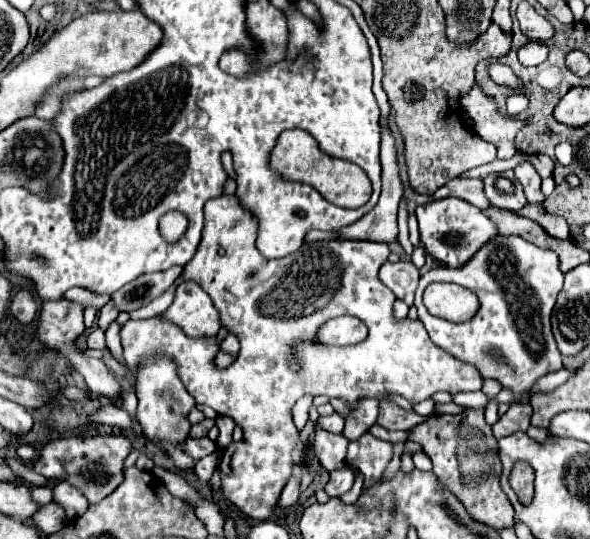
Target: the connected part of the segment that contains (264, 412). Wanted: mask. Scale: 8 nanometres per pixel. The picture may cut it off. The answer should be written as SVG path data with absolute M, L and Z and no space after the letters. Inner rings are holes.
M222 195L222 197L206 201L206 205L204 205L204 233L202 233L202 241L198 245L196 255L184 267L182 275L174 281L174 287L170 287L170 291L166 291L166 295L160 295L158 299L154 299L146 307L130 313L132 319L144 319L144 321L130 319L122 327L120 335L122 335L124 359L128 361L132 371L136 371L138 365L148 355L166 353L172 359L176 359L178 375L180 375L182 383L186 385L188 393L198 403L208 405L216 413L228 415L236 423L242 425L242 429L244 429L242 441L231 443L230 467L226 467L228 472L218 470L222 477L222 489L224 489L226 499L232 501L238 509L242 509L248 517L258 519L258 521L266 521L276 511L280 493L286 487L292 469L296 467L292 453L298 447L300 438L290 411L292 405L304 393L340 397L340 399L346 399L350 403L350 407L354 409L360 399L374 397L374 399L382 401L382 399L386 399L384 397L386 393L398 393L398 395L404 395L410 403L418 403L438 391L448 391L450 395L460 393L460 391L480 391L484 379L482 379L480 371L474 369L476 365L462 363L454 355L446 353L442 347L434 345L430 341L426 329L416 327L422 321L410 321L410 319L396 321L394 311L392 311L392 303L396 301L396 297L378 279L378 271L390 255L390 249L386 243L352 241L352 239L316 241L316 243L304 243L302 253L292 253L284 259L266 259L260 255L260 251L254 245L256 235L258 235L256 215L246 211L234 195ZM184 281L196 281L212 297L214 305L218 307L220 317L222 317L222 325L230 333L240 337L240 355L238 355L236 363L232 363L228 369L216 367L214 359L220 351L216 337L206 337L206 339L204 337L202 339L186 337L178 325L174 325L172 321L166 321L162 317L156 317L156 315L162 315L162 311L166 311L166 305L170 305L174 301L176 287ZM316 331L318 331L320 343L314 343ZM288 357L300 357L304 361L304 367L300 373L294 373L288 369L288 365L286 365Z

